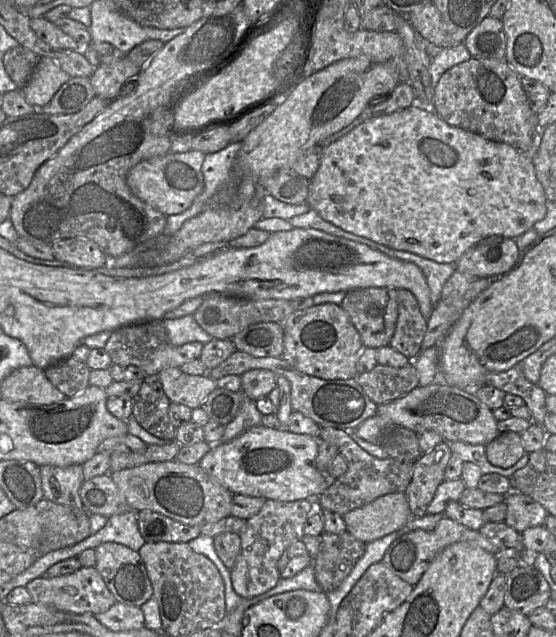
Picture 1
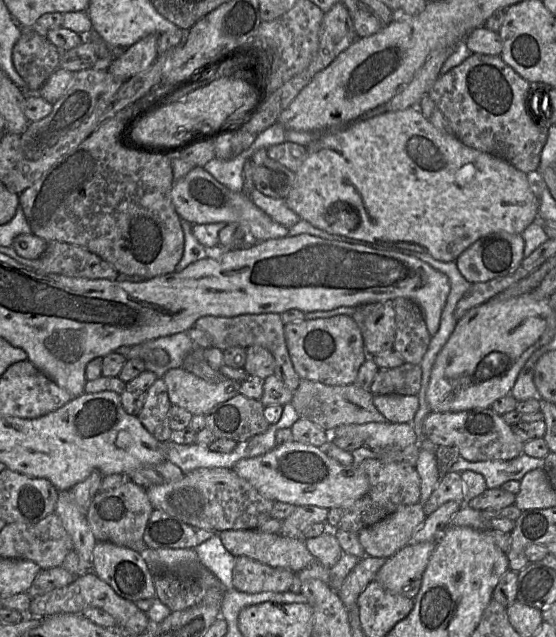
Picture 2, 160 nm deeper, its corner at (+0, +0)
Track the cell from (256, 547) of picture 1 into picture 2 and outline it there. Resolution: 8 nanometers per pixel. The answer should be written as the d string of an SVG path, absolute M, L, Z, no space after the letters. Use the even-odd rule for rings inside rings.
M313 505L296 506L294 512L282 521L280 535L303 539L305 530L315 523L326 523L329 509Z

